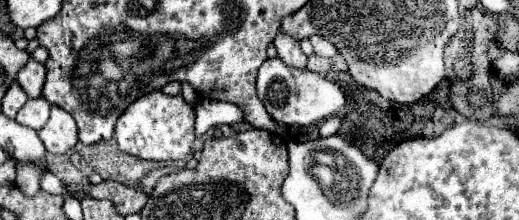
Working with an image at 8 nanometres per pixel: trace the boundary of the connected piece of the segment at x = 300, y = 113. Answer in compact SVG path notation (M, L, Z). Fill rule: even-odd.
M278 56L268 58L260 70L258 70L258 98L264 102L268 114L276 122L284 122L288 126L298 124L298 126L308 126L318 120L326 120L336 116L346 108L348 96L346 92L326 76L320 76L318 72L312 72L308 68L298 70L298 68L288 68Z

